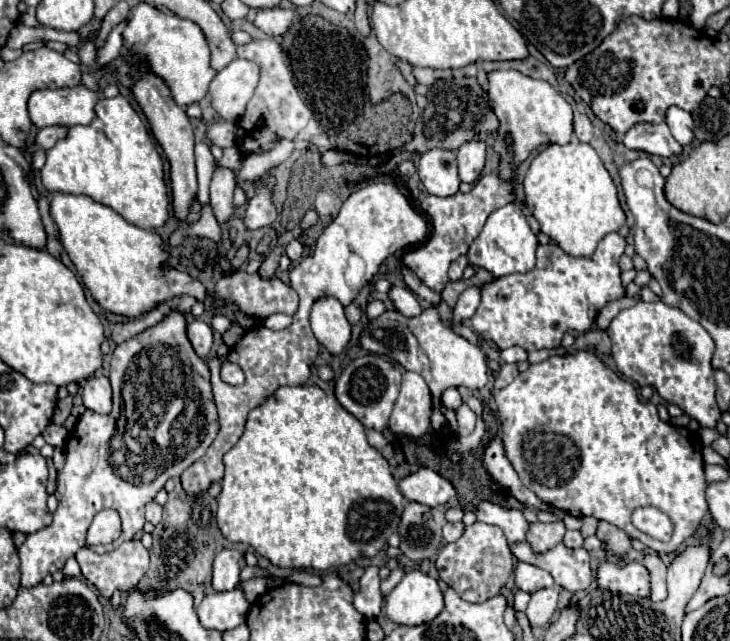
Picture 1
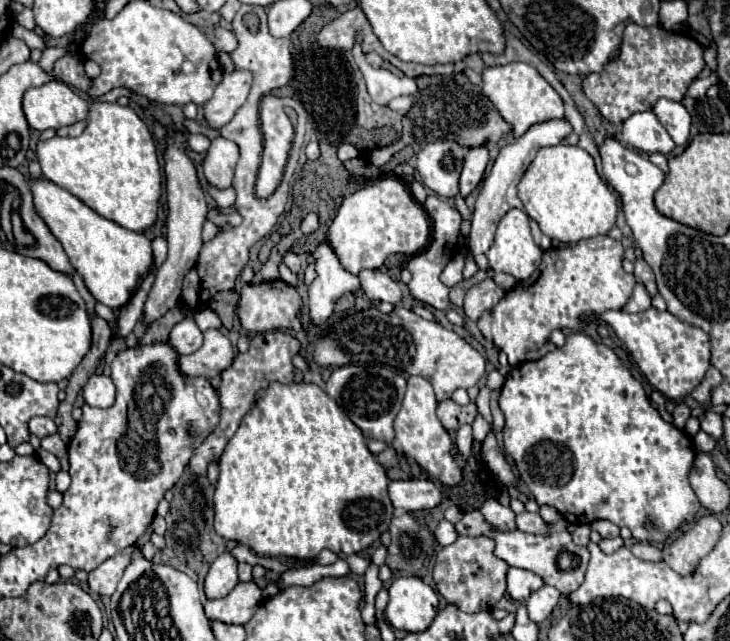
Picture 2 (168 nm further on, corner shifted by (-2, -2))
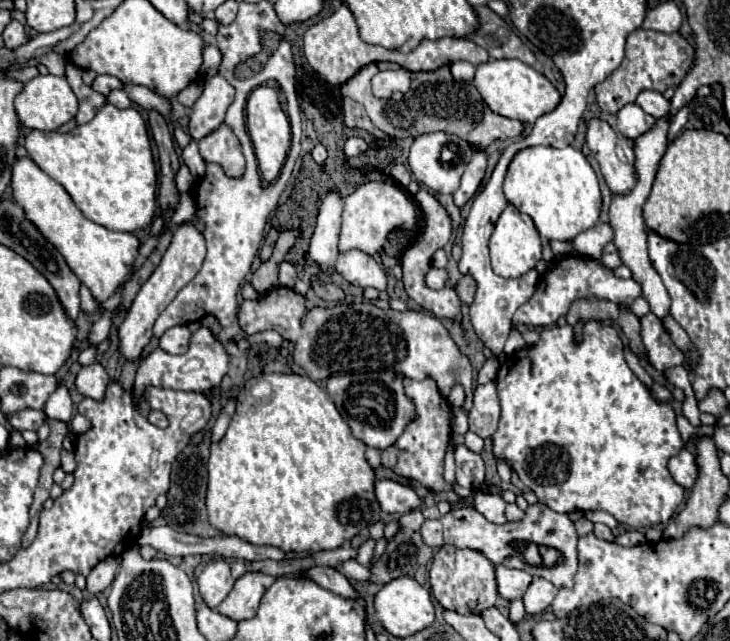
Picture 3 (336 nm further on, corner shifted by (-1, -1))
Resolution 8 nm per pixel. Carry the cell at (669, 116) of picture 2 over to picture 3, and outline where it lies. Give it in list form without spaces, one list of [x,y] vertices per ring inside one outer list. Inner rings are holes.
[[[651,89],[641,91],[641,93],[637,95],[635,103],[637,103],[637,105],[639,105],[639,107],[645,111],[645,113],[653,115],[655,119],[665,117],[665,115],[669,113],[669,101],[667,101],[667,99],[665,99],[661,93],[651,91]]]

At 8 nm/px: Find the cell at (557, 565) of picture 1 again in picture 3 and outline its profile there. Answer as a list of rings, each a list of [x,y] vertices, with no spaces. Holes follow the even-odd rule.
[[[543,503],[529,505],[525,509],[525,517],[513,523],[503,523],[495,525],[485,521],[481,513],[477,513],[473,507],[461,507],[461,509],[451,509],[447,515],[441,519],[443,525],[443,541],[445,545],[453,545],[457,549],[477,549],[483,553],[493,565],[505,565],[509,569],[521,569],[527,571],[533,577],[543,577],[551,581],[555,587],[571,587],[573,585],[573,575],[577,571],[577,533],[575,525],[567,515],[551,511]],[[517,543],[537,543],[537,545],[549,545],[557,549],[563,555],[563,563],[557,563],[553,567],[531,567],[523,561],[521,553],[517,551]]]

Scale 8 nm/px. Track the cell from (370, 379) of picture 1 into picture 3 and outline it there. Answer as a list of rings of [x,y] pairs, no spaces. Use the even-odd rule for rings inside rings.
[[[393,371],[383,373],[363,373],[363,375],[333,375],[327,379],[327,391],[339,409],[341,417],[353,431],[353,437],[361,439],[365,445],[375,449],[387,449],[405,431],[405,425],[417,417],[413,401],[403,393],[403,375]]]

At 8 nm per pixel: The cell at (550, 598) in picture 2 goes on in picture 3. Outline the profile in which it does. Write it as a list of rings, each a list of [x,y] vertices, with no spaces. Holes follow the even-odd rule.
[[[533,579],[527,593],[523,595],[527,613],[531,613],[531,615],[543,613],[551,605],[555,595],[557,595],[557,587],[553,583],[549,583],[547,579]]]

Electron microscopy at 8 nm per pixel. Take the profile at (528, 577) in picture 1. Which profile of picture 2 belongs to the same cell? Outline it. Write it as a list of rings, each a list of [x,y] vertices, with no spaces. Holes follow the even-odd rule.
[[[508,568],[508,594],[516,602],[524,602],[526,598],[530,598],[532,592],[536,592],[542,586],[544,582],[542,578],[538,578],[538,574],[522,568]]]

